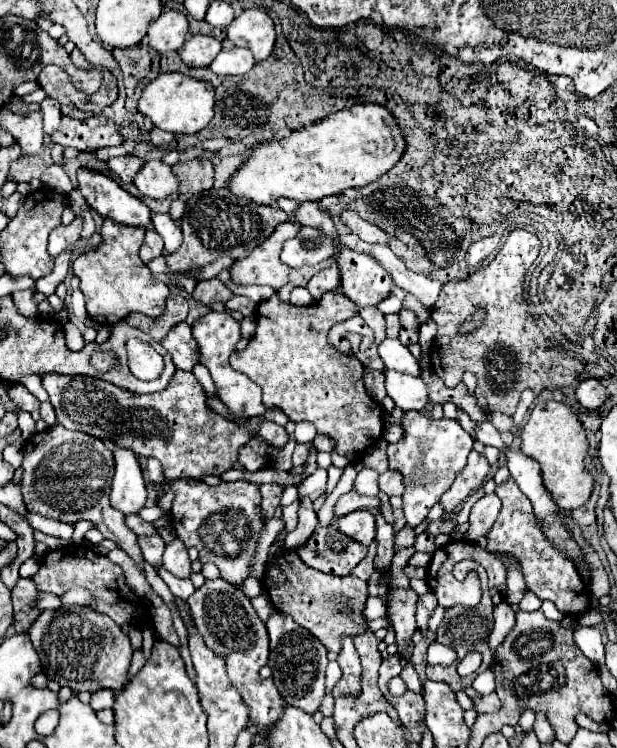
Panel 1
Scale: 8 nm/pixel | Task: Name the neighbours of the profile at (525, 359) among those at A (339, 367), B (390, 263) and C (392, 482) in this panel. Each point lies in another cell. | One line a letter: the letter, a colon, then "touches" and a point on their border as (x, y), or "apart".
A: apart
B: touches (437, 296)
C: apart

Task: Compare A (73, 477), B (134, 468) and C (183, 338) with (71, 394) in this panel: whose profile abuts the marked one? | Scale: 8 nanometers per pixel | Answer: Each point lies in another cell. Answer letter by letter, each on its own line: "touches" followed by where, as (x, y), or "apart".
A: touches (83, 431)
B: touches (125, 447)
C: touches (184, 369)

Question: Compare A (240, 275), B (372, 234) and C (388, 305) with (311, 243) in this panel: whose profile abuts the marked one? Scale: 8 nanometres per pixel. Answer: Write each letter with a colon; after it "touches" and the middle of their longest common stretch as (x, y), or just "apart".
A: touches (282, 247)
B: apart
C: apart

